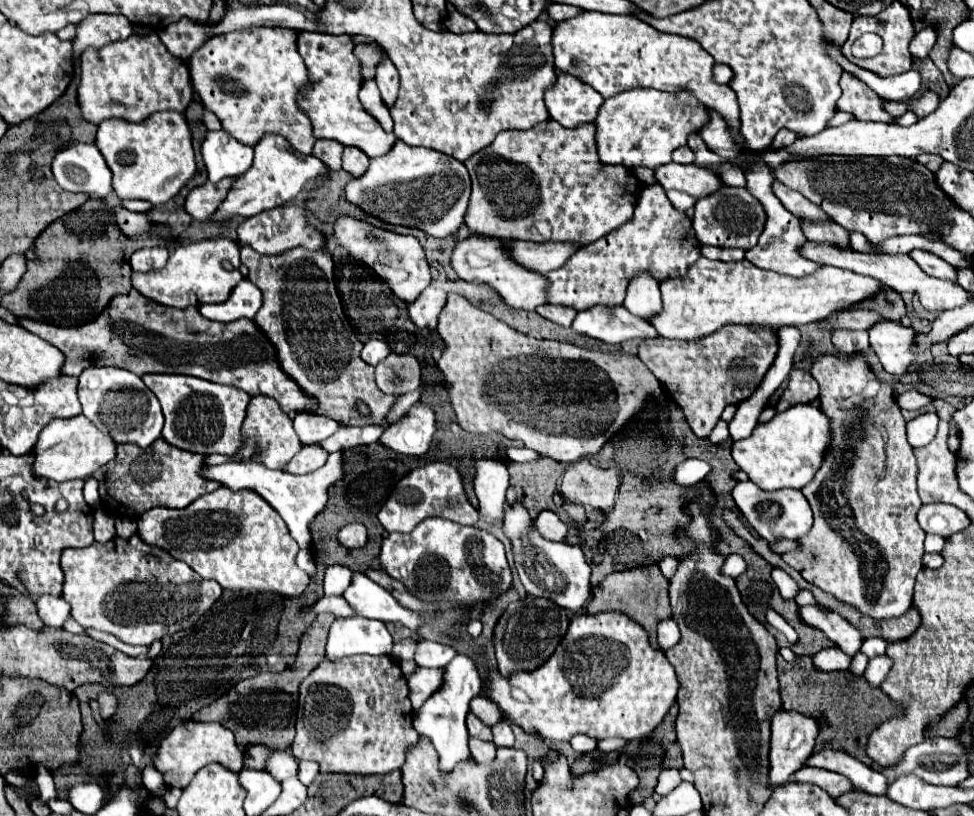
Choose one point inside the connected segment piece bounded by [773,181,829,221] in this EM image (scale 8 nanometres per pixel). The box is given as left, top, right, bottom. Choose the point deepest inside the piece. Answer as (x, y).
(795, 202)

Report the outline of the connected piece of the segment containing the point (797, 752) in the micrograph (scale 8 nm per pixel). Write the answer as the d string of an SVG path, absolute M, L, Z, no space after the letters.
M779 709L773 715L773 721L771 721L771 755L769 755L769 761L771 761L769 777L771 777L773 787L787 783L789 777L797 769L801 769L803 761L813 753L817 733L819 733L819 721L809 717L809 715L803 715L797 711L785 711L785 709Z

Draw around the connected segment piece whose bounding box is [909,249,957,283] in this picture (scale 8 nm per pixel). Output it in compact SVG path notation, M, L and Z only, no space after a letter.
M915 249L909 255L927 275L937 277L937 279L945 279L945 281L951 281L951 283L957 283L957 271L947 261L943 261L941 257L933 255L929 251L921 251L921 249Z

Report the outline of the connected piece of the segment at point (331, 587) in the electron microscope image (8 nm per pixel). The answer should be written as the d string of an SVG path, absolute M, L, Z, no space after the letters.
M341 565L327 567L325 569L325 581L323 581L325 595L343 595L351 583L351 575L353 575L353 571L349 571Z

